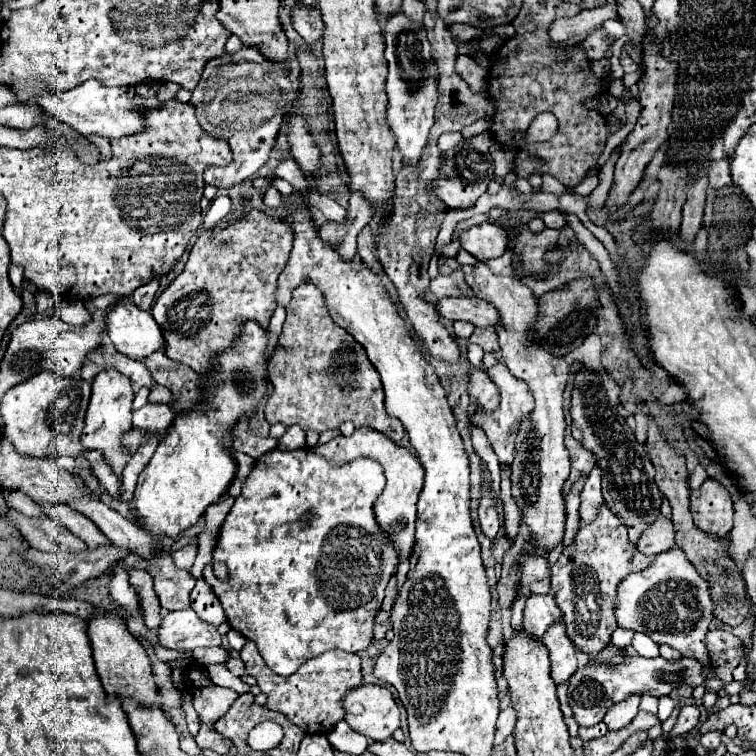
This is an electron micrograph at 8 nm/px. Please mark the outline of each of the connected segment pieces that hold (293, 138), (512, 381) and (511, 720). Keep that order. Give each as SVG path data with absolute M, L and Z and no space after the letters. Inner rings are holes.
M297 113L289 123L289 143L291 143L293 157L295 157L297 165L301 167L301 171L305 175L317 173L317 169L321 167L319 165L319 155L321 153L315 147L305 121L301 119L301 113Z
M497 363L497 365L489 367L489 369L487 369L487 375L495 381L495 385L497 385L499 391L501 391L501 405L499 405L499 409L495 409L495 411L489 413L489 415L473 415L471 421L473 421L475 425L479 425L479 427L487 433L487 437L489 437L489 441L491 441L491 445L493 445L497 457L499 457L499 461L511 465L511 463L513 463L513 451L515 451L517 427L519 427L521 417L527 415L527 413L533 409L533 395L531 395L531 391L529 391L527 383L521 381L521 379L517 379L517 377L513 377L503 363Z
M509 705L505 711L499 713L497 731L495 731L495 745L505 741L515 731L515 709Z

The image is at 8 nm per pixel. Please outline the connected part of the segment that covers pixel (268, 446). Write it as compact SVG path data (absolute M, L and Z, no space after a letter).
M241 419L241 423L237 423L237 427L235 427L235 443L233 443L233 449L235 451L241 451L241 453L247 453L253 459L263 457L265 453L276 448L278 442L279 439L271 436L258 437L250 435L247 432L247 421L245 419Z

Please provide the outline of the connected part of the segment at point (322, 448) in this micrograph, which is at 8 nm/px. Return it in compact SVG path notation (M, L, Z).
M367 427L355 429L355 433L351 437L337 437L325 445L315 445L313 451L319 453L321 457L325 457L333 465L349 463L357 457L371 457L381 463L385 477L387 477L387 485L383 489L383 495L379 495L373 505L375 519L377 519L377 525L381 527L381 531L391 539L393 547L397 549L399 563L407 561L411 557L413 543L415 543L415 503L417 503L419 491L423 487L423 477L425 477L419 459L405 447L395 445L389 437L375 433Z

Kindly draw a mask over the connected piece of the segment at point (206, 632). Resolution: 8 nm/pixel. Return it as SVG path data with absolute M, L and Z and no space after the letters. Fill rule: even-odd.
M179 609L165 615L159 627L159 643L169 649L193 651L197 647L221 645L215 625L197 617L193 609Z

